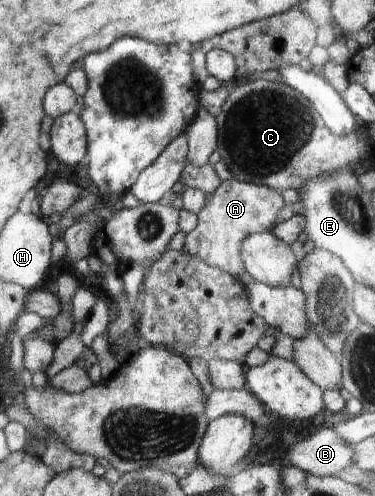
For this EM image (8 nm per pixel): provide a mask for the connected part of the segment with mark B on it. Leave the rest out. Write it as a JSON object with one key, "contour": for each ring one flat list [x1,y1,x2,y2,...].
{"contour":[[332,428,316,430,302,442,288,446,290,464,316,476,335,476,355,459,355,448]]}

